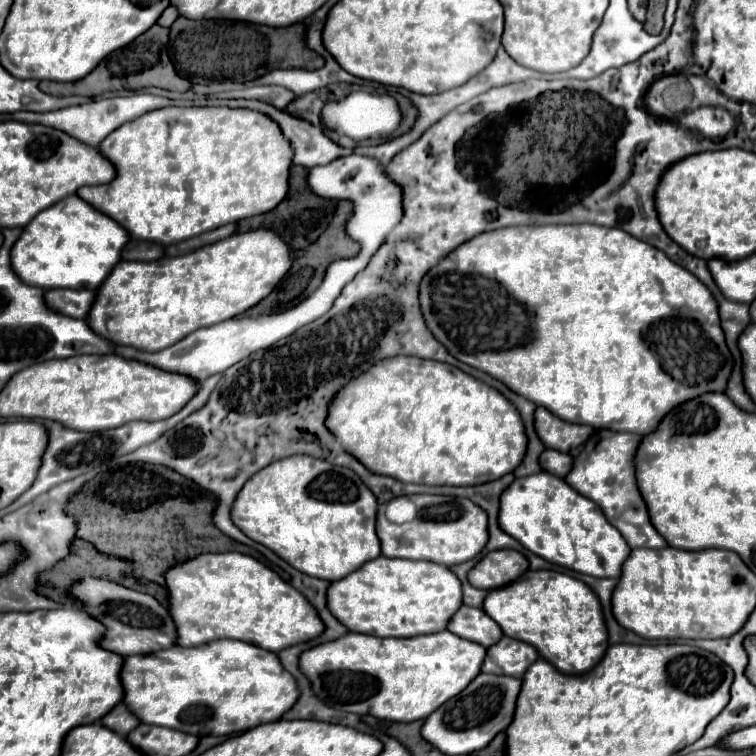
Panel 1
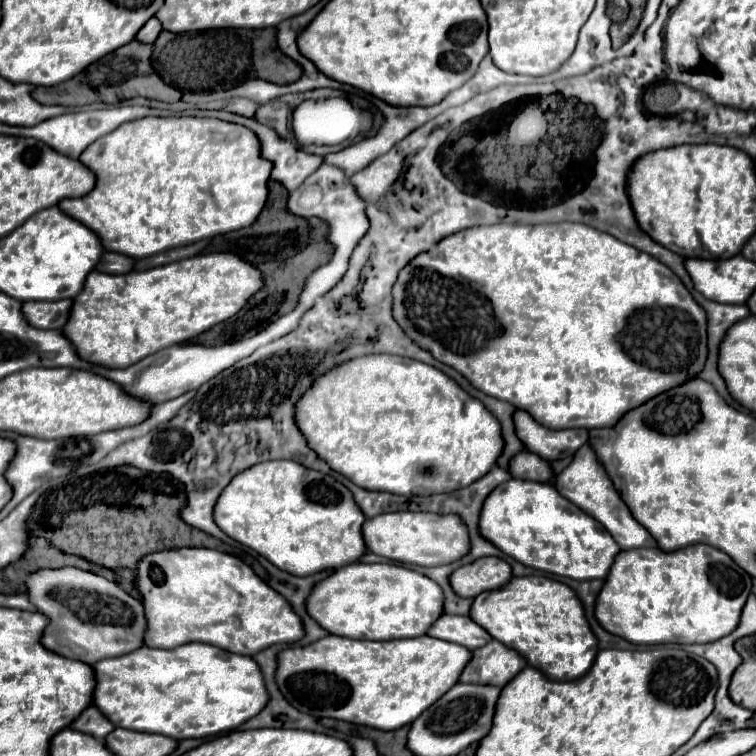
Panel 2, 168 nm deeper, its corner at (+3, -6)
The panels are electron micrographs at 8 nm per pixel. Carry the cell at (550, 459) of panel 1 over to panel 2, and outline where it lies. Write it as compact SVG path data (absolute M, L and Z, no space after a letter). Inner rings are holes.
M521 452L517 454L509 464L509 474L513 478L521 480L537 480L537 482L549 482L553 476L553 468L547 460L541 460L541 456L533 456L533 452Z

